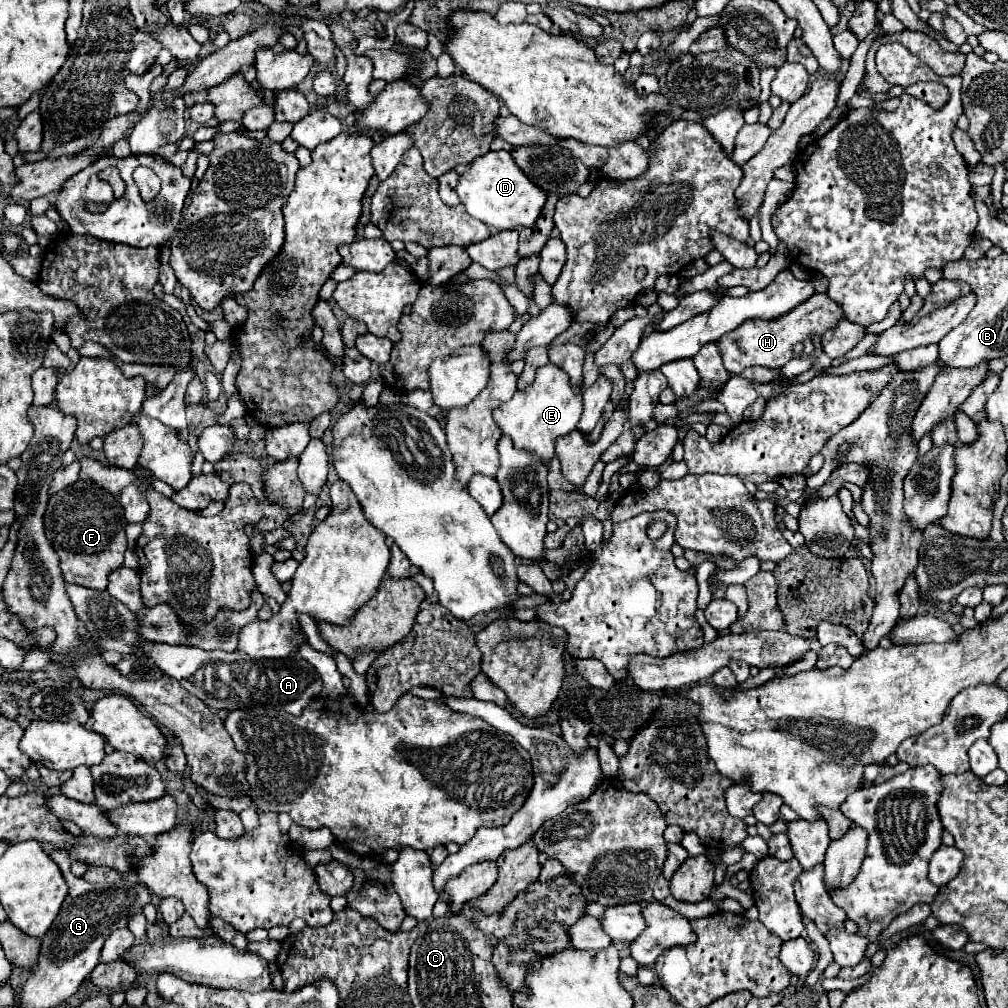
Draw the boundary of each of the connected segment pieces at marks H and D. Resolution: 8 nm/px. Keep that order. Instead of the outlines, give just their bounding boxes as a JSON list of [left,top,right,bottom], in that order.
[[716,293,844,375],[456,151,546,231]]

